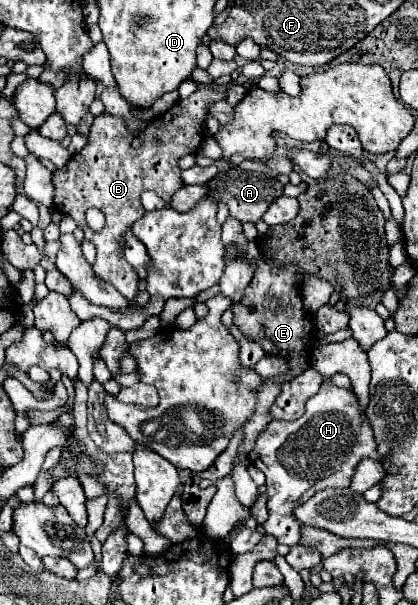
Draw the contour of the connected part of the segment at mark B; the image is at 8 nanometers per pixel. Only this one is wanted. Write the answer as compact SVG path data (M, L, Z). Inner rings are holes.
M200 87L188 99L178 101L164 115L160 115L158 119L150 121L140 133L132 133L126 127L126 121L122 117L116 117L116 115L98 115L94 119L94 123L92 123L92 129L90 129L90 143L80 153L76 153L76 155L70 157L70 161L66 163L66 169L54 171L52 183L54 183L54 205L56 205L56 209L62 211L64 215L70 215L78 223L78 227L84 231L84 239L90 241L96 247L96 261L92 265L96 277L102 279L102 281L106 281L106 283L112 283L128 299L128 305L130 307L138 307L134 303L134 297L138 295L138 273L120 255L120 251L124 247L124 233L134 225L136 219L140 219L144 215L144 207L140 203L140 195L144 191L154 191L158 197L162 197L168 203L172 199L172 195L176 191L180 191L180 187L184 185L184 181L180 177L182 175L182 169L178 167L178 161L180 161L180 157L184 157L188 153L196 153L198 145L204 139L204 125L202 123L204 123L204 119L208 115L208 109L210 109L212 103L216 103L216 101L220 101L224 97L226 95L222 91L216 91L216 89L210 89L210 87ZM136 137L142 141L138 147L132 145ZM154 137L160 137L162 143L160 145L154 145ZM90 207L96 207L96 209L100 209L106 215L106 227L102 231L92 231L86 225L84 213Z

